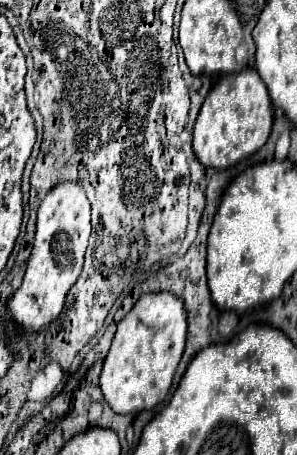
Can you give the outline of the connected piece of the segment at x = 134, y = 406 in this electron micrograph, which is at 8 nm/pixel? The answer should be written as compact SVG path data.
M154 292L138 298L136 306L118 322L110 352L100 374L104 400L118 414L130 414L160 404L180 364L188 334L188 310L184 300L172 292Z

